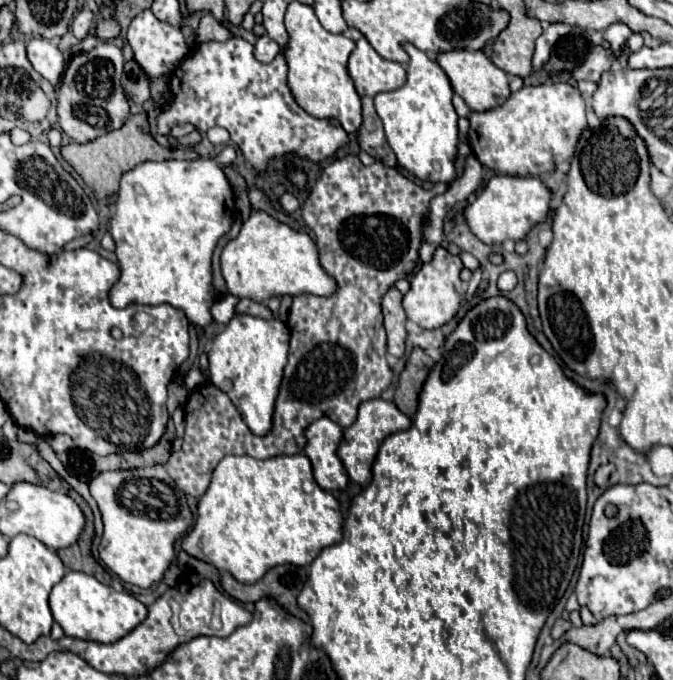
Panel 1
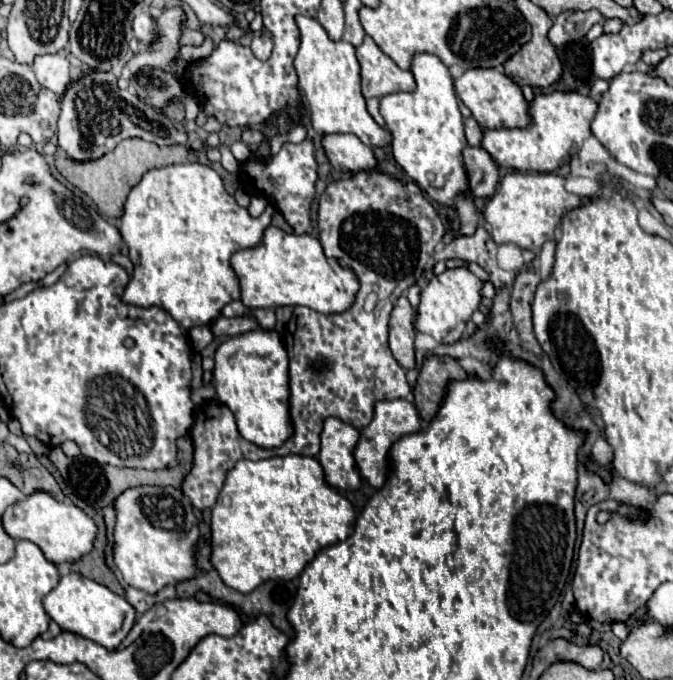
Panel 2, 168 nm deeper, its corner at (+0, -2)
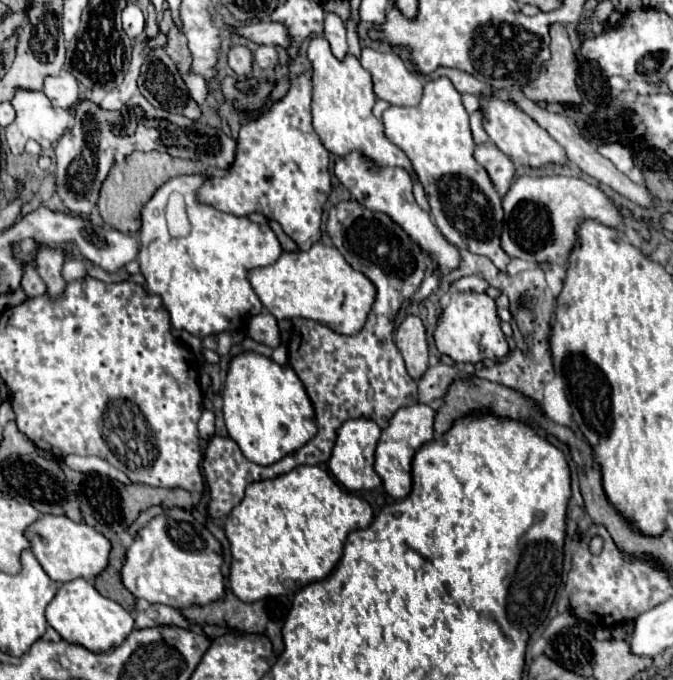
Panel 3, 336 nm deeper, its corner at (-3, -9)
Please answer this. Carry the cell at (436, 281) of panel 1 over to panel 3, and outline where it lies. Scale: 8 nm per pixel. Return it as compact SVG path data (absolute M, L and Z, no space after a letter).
M453 293L447 307L439 317L439 325L433 333L435 345L443 355L449 355L457 365L479 363L483 359L499 359L509 353L505 335L501 331L501 319L497 315L495 301L485 293Z

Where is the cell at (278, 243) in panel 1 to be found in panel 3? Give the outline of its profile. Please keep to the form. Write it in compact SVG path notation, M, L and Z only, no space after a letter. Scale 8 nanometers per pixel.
M315 243L309 251L283 253L273 265L253 269L249 281L263 307L277 319L313 319L341 335L359 333L375 301L375 285L351 267L337 247L323 243Z

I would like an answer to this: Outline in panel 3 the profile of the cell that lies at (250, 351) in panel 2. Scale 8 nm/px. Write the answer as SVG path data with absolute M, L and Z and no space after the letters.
M253 351L231 359L223 389L223 415L229 437L257 465L273 465L317 435L315 407L295 371Z

